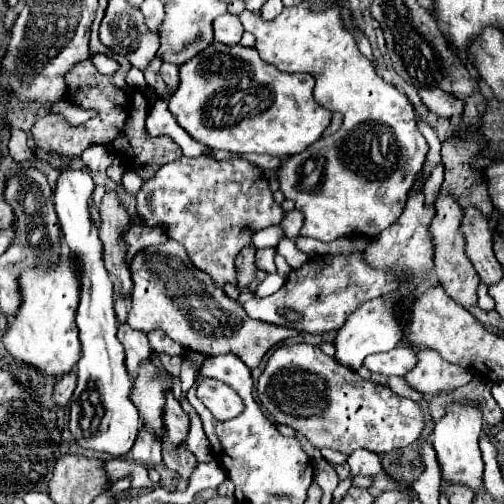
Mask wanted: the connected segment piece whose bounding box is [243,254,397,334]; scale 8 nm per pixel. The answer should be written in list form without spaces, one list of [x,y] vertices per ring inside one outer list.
[[[323,254],[309,260],[311,262],[305,262],[301,268],[289,272],[289,278],[279,292],[245,302],[245,312],[251,318],[267,324],[295,328],[303,334],[321,334],[329,330],[339,330],[351,310],[357,310],[359,306],[363,306],[363,302],[383,296],[397,286],[397,280],[391,274],[371,268],[363,262],[361,254],[353,254],[349,258]]]

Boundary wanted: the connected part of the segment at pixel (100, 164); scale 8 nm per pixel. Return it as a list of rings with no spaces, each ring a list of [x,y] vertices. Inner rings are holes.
[[[91,146],[81,154],[81,162],[93,172],[105,172],[111,166],[113,158],[115,154],[105,146]]]

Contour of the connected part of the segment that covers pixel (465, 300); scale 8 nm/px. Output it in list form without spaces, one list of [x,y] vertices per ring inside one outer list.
[[[439,192],[437,198],[437,212],[433,216],[431,228],[429,228],[429,236],[433,240],[433,262],[435,262],[435,272],[439,282],[443,284],[445,292],[463,308],[473,308],[477,306],[477,286],[479,286],[479,276],[475,272],[475,268],[471,266],[469,258],[465,256],[465,242],[463,242],[463,234],[459,234],[459,224],[463,218],[461,208],[457,206],[457,202],[451,196],[443,196]]]

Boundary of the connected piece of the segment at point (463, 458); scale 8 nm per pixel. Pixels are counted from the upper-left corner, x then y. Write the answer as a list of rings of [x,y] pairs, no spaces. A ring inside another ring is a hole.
[[[449,404],[447,416],[435,424],[433,432],[433,448],[437,452],[437,462],[441,468],[441,478],[453,484],[463,484],[477,492],[483,486],[483,460],[479,450],[479,436],[481,436],[481,412],[477,406],[471,404]]]

